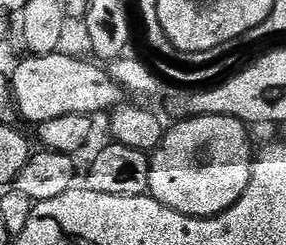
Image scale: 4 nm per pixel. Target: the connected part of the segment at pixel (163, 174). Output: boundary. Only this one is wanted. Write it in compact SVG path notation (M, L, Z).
M187 117L174 124L178 125L169 126L162 144L153 150L149 196L189 217L215 217L228 211L252 179L256 157L250 154L251 130L235 117Z

